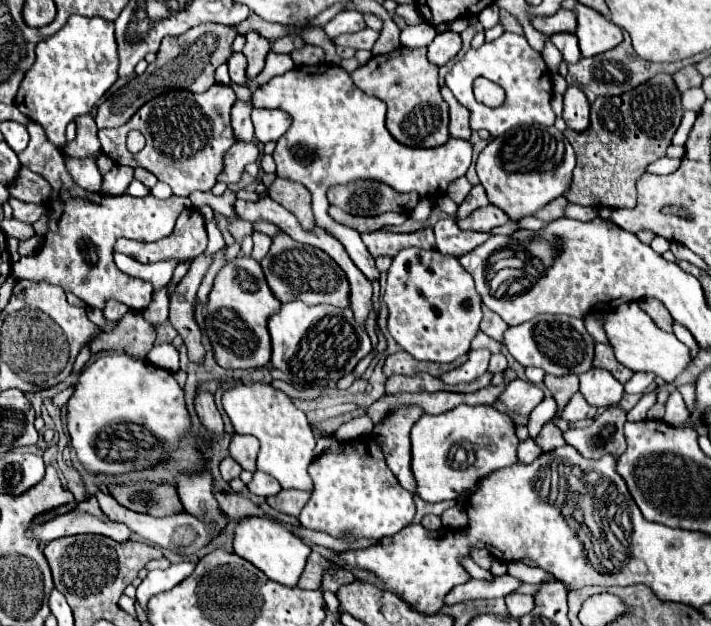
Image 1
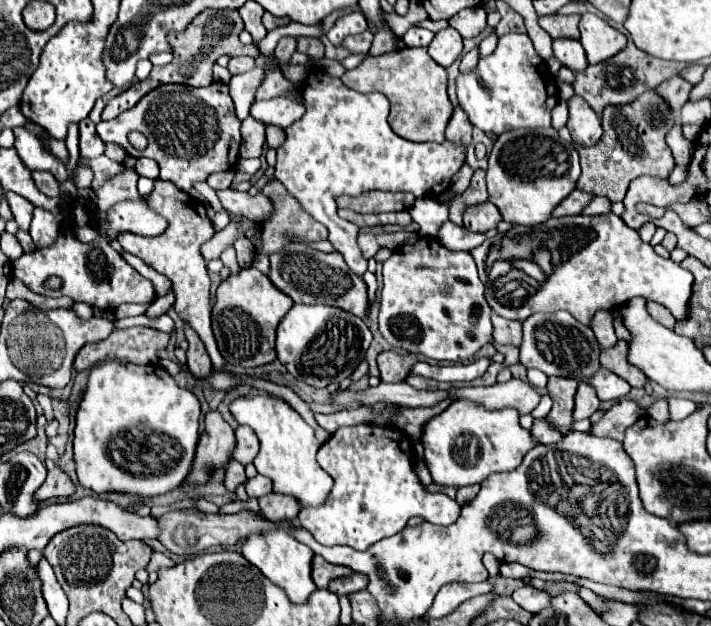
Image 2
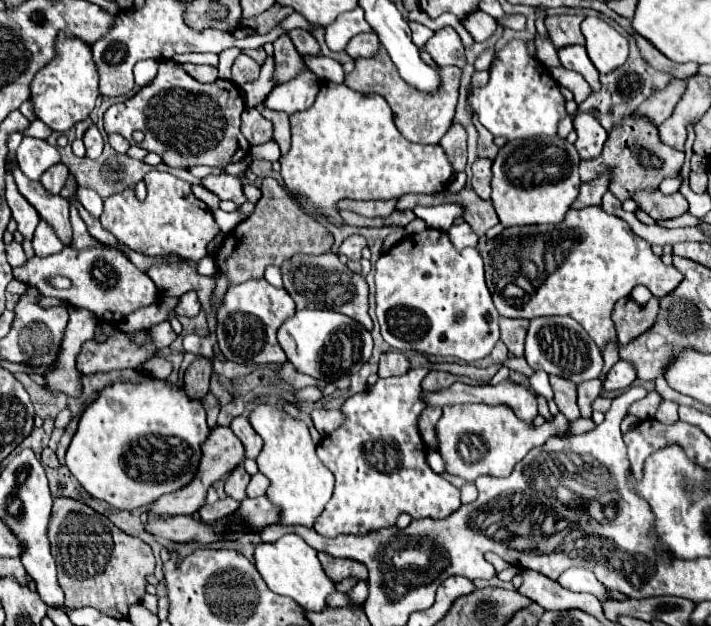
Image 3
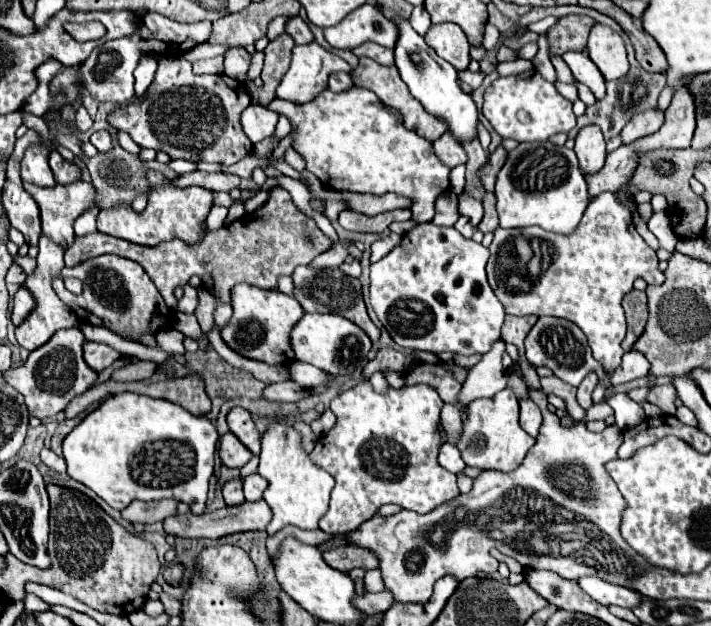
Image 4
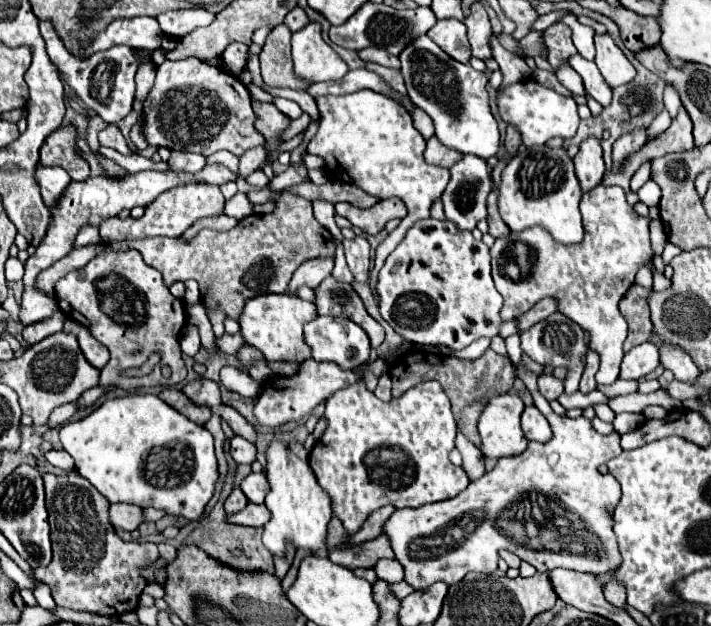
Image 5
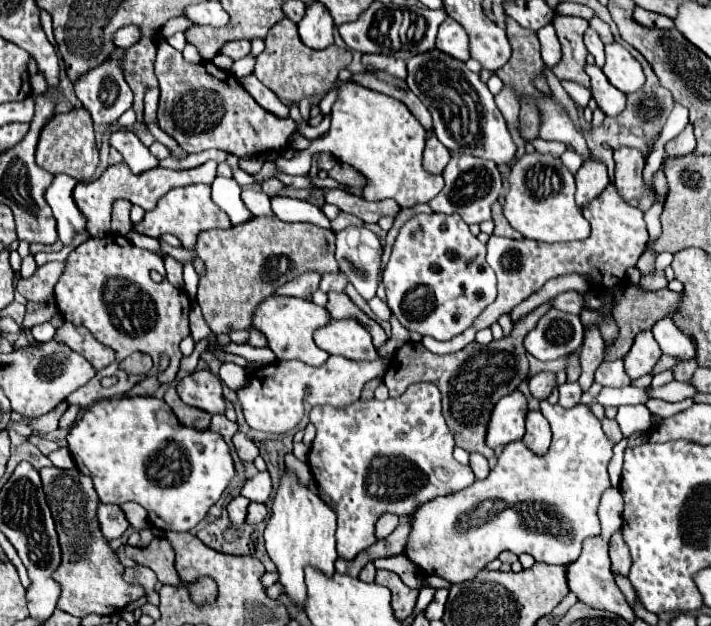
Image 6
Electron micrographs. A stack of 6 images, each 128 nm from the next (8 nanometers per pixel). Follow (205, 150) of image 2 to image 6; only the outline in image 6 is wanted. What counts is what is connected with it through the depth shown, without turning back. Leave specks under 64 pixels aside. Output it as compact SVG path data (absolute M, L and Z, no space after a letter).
M166 40L158 44L156 76L160 82L160 128L186 152L218 148L238 158L282 152L298 130L294 118L280 118L264 110L248 92L244 92L244 88L240 88L240 82L232 72L220 70L212 62L190 64L182 58L182 52L172 48Z

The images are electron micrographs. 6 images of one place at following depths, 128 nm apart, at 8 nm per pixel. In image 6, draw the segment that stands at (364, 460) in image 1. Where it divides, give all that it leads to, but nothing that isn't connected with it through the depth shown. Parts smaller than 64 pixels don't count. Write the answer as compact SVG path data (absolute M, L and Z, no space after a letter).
M412 384L408 386L408 390L398 396L398 398L388 398L384 402L380 400L368 400L368 402L354 402L346 408L332 408L332 406L316 406L310 410L310 422L316 426L316 438L310 446L308 452L308 466L312 470L312 476L316 480L316 486L320 492L324 492L332 504L334 504L334 512L338 516L338 556L344 560L352 560L356 558L362 550L366 550L368 546L372 546L376 542L376 522L382 514L390 512L390 514L398 514L398 516L412 516L422 504L438 498L438 496L446 496L452 492L458 492L466 486L470 486L474 482L474 472L468 466L462 466L460 462L454 460L452 450L454 450L454 436L448 432L448 426L442 418L442 406L440 406L440 390L434 384Z

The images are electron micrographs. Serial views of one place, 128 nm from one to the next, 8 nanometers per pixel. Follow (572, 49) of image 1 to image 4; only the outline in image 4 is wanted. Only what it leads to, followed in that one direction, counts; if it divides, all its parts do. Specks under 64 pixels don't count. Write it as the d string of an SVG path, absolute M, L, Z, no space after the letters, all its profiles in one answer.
M566 52L562 56L566 60L566 64L570 66L572 74L576 76L578 82L586 84L594 96L600 100L606 96L606 84L604 84L604 78L600 76L600 70L592 64L592 60L588 56L584 56L582 52Z

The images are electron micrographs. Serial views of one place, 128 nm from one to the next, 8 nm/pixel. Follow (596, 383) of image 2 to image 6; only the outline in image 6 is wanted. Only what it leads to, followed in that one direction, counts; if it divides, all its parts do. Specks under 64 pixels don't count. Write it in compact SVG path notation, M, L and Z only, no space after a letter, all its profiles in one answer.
M642 330L634 338L634 344L632 344L628 356L624 358L626 374L630 376L630 380L638 380L640 376L652 372L652 368L656 366L660 356L662 356L662 350L654 340L652 330Z

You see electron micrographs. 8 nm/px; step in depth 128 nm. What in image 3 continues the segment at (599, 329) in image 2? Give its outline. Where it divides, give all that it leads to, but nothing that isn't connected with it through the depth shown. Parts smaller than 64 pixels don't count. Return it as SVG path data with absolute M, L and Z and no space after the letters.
M610 344L606 346L606 350L602 352L602 356L604 356L604 368L602 368L602 376L600 376L600 380L604 382L604 380L606 380L606 372L610 370L612 364L616 364L616 362L620 360L620 356L618 356L618 348L610 348Z

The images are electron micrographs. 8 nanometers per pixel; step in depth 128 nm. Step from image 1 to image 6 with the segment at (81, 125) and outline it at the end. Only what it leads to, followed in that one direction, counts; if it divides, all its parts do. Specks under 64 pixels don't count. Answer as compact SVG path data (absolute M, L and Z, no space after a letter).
M130 130L112 132L110 144L124 156L124 162L130 166L130 170L134 174L158 168L160 160L140 142L140 138L134 132L130 132Z

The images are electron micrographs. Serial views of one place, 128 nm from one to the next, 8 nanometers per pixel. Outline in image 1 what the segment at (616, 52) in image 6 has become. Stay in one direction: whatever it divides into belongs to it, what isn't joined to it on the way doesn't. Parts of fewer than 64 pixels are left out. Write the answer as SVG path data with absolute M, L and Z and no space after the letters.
M576 4L576 18L578 18L576 36L584 58L608 52L616 48L620 40L624 40L622 30L614 22L610 22L596 10L586 8L584 4Z

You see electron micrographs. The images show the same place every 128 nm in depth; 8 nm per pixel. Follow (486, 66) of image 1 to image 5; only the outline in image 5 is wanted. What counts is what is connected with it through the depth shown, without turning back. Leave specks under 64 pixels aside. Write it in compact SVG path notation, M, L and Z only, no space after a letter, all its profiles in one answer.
M532 78L520 80L510 88L506 88L504 92L498 92L498 108L500 108L502 120L506 120L508 124L514 124L520 130L524 146L540 146L546 140L556 136L572 138L580 122L574 98L560 96L554 90L544 88Z

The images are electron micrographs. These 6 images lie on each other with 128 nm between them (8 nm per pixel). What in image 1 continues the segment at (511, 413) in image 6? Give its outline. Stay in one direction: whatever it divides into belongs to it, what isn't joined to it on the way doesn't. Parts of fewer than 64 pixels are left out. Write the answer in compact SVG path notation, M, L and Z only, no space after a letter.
M460 404L450 412L428 416L424 414L412 426L412 472L416 474L418 490L426 502L452 500L462 490L474 488L476 482L498 468L506 468L518 462L516 448L520 444L516 436L514 420L496 410L492 404L468 406Z

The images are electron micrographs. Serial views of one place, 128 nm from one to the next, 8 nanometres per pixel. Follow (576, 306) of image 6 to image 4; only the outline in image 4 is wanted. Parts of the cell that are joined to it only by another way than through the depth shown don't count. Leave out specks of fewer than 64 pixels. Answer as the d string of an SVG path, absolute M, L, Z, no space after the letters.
M506 316L504 328L502 328L502 338L504 342L512 342L514 346L520 348L520 354L524 354L524 336L530 332L530 328L536 324L538 316Z

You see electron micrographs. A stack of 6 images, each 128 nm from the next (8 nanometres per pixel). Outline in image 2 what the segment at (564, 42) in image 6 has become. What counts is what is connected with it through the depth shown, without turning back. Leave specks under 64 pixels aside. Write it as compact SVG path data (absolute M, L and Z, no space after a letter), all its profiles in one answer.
M552 14L552 16L542 16L540 18L540 26L556 40L556 38L572 38L578 40L580 32L578 32L578 22L580 16L572 14L572 16L562 16L562 14Z

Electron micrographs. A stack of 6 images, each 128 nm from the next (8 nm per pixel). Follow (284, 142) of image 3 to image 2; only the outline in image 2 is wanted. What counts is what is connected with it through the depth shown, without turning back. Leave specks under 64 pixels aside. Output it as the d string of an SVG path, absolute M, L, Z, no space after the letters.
M268 126L266 128L266 144L270 148L278 148L284 142L284 128L280 126Z

